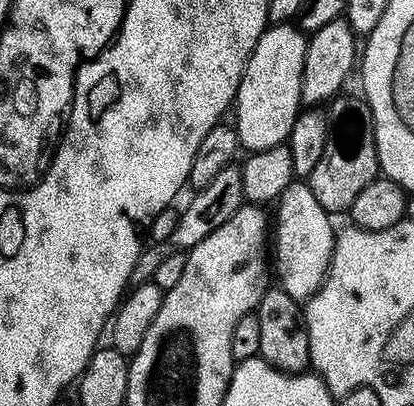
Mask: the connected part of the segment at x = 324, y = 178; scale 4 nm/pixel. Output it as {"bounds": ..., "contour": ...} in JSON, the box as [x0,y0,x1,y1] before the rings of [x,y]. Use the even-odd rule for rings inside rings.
{"bounds":[307,93,381,216],"contour":[[[341,93],[327,103],[328,135],[326,148],[322,152],[322,160],[312,174],[307,175],[309,188],[322,204],[324,211],[330,216],[337,216],[351,211],[354,200],[358,200],[358,192],[366,188],[381,173],[378,152],[376,151],[376,129],[372,127],[372,109],[367,98],[359,93]]]}

